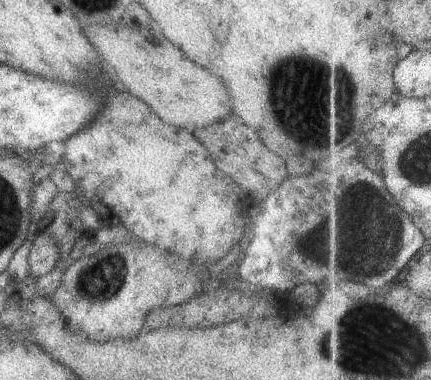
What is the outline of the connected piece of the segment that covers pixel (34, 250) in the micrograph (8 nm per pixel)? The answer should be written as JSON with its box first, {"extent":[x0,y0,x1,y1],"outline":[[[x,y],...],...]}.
{"extent":[27,232,59,279],"outline":[[[37,232],[27,255],[28,276],[34,279],[44,276],[55,267],[59,258],[58,248],[53,243],[53,239]]]}

